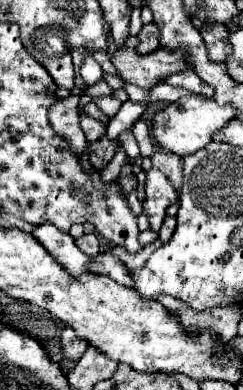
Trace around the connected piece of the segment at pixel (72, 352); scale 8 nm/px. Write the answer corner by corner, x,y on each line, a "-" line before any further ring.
66,327
62,331
62,341
60,343
62,343
62,351
64,351
66,359
70,359
70,361
78,361
80,355
84,355
84,351
88,349
88,341
76,337
72,327

